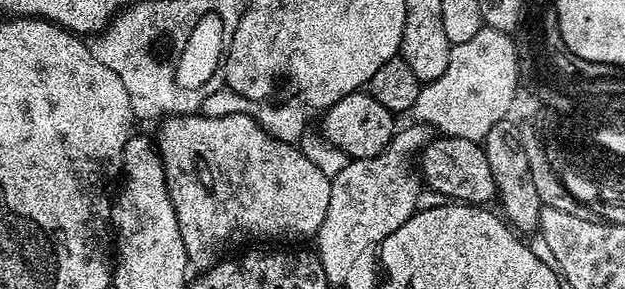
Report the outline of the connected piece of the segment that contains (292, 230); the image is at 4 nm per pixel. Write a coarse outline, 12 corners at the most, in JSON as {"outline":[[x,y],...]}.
{"outline":[[249,114],[155,134],[189,269],[316,235],[331,180]]}

